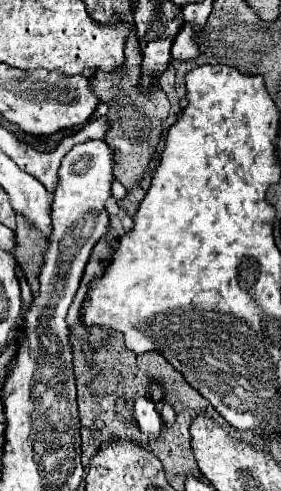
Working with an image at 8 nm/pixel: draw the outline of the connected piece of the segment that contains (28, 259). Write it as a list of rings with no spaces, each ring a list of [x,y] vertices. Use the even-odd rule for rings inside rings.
[[[16,216],[16,240],[18,240],[18,250],[16,250],[16,262],[26,270],[26,280],[32,288],[34,294],[40,290],[40,270],[44,264],[44,254],[48,250],[48,242],[42,238],[42,234],[34,228],[28,226],[28,222],[22,216]]]

